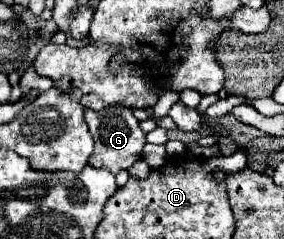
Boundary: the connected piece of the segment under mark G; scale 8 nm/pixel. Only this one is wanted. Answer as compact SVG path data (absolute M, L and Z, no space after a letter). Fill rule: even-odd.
M112 105L104 111L92 111L86 109L86 123L90 127L90 135L94 137L94 151L90 155L88 165L100 169L108 169L110 173L118 173L122 169L128 169L134 161L138 161L142 157L142 149L146 145L146 135L142 133L138 119L132 115L132 111L128 107L122 105Z

